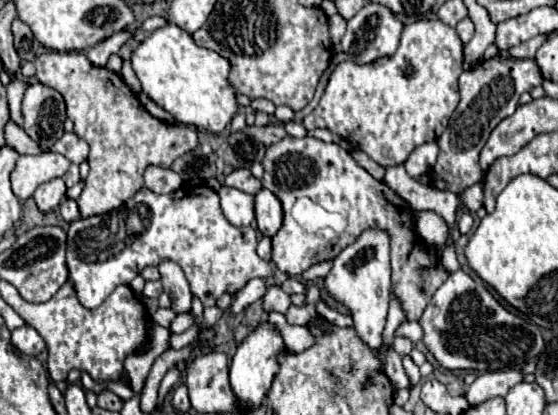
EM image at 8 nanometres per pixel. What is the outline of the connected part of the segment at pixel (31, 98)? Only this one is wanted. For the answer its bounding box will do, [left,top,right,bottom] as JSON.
[23,84,63,146]

